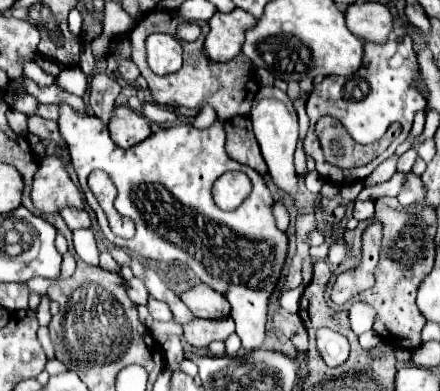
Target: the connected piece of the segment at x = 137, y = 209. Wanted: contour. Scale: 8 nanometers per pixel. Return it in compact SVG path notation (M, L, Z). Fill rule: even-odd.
M60 102L58 128L62 140L68 144L70 156L74 154L74 170L88 206L96 212L96 200L88 190L86 178L90 172L102 170L118 190L116 210L136 224L136 236L126 240L112 234L102 216L100 226L104 226L104 236L112 244L126 246L130 252L144 258L162 262L180 260L188 264L204 284L224 294L232 304L230 316L236 322L242 348L260 348L264 342L268 298L280 278L288 238L276 228L272 198L264 178L256 170L228 158L224 150L224 122L218 118L204 130L192 124L178 124L154 132L130 150L120 150L110 140L108 128L104 128L96 116L82 116L70 104ZM228 170L240 170L252 180L250 196L232 212L220 210L212 200L212 184Z

